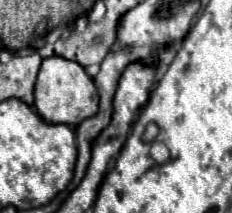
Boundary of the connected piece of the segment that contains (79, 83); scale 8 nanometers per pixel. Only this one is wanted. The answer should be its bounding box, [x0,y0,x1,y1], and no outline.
[34,55,98,125]

